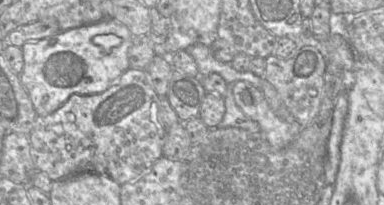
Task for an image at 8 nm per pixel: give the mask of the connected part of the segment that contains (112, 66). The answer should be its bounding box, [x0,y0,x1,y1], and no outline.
[19,19,133,116]

